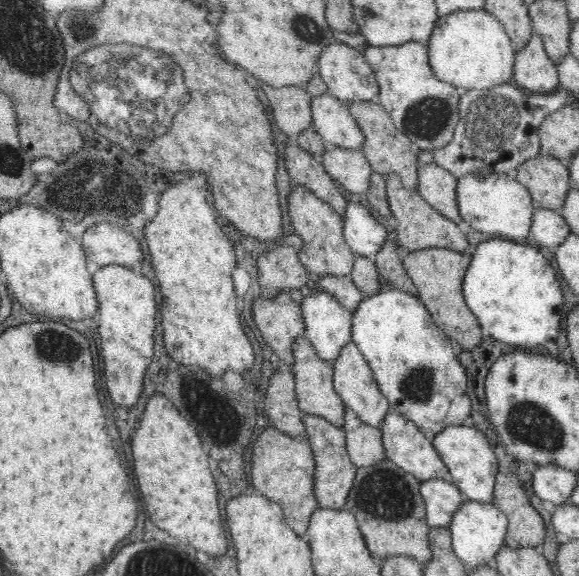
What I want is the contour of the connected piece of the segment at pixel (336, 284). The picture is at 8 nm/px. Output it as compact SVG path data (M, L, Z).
M320 275L319 284L313 287L318 286L321 291L336 297L337 301L351 312L356 311L356 307L360 306L364 299L364 294L350 276Z

